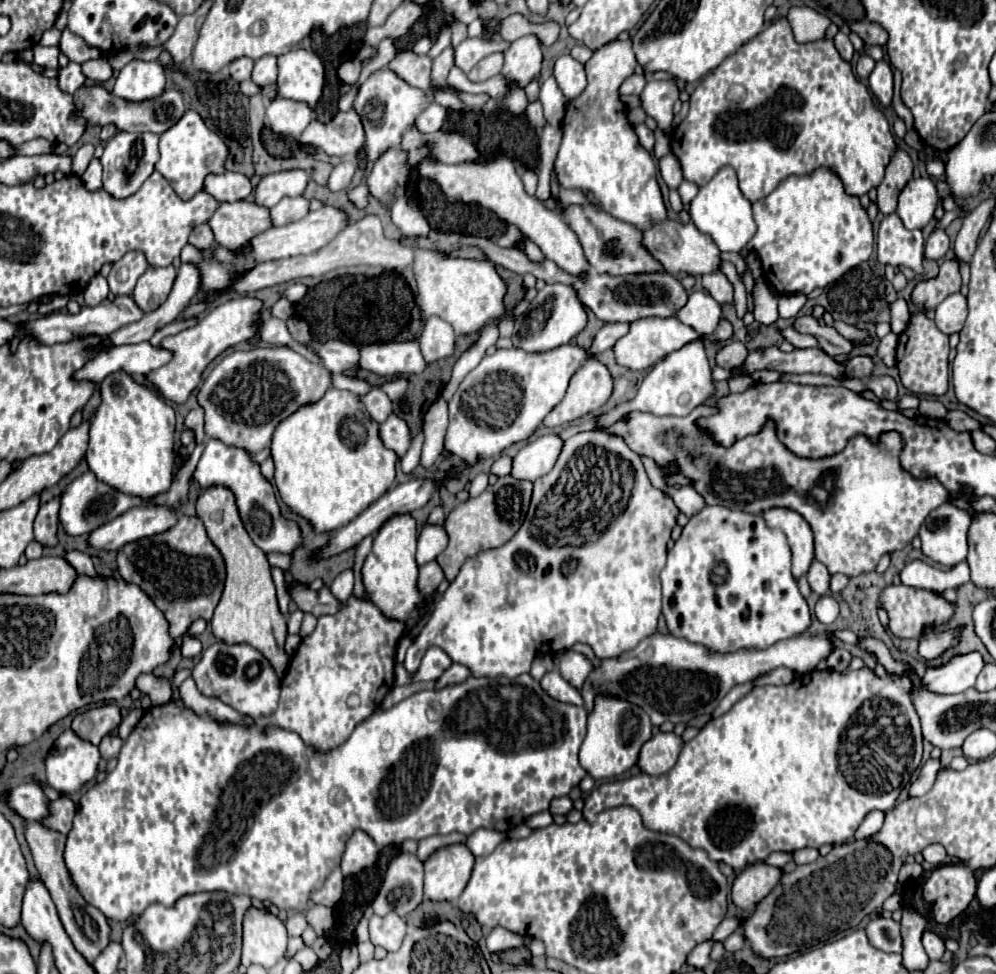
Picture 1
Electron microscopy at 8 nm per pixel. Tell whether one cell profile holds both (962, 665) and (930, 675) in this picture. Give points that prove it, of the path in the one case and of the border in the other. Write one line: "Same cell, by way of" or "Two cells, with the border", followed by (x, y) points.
Same cell, by way of (946, 674)

